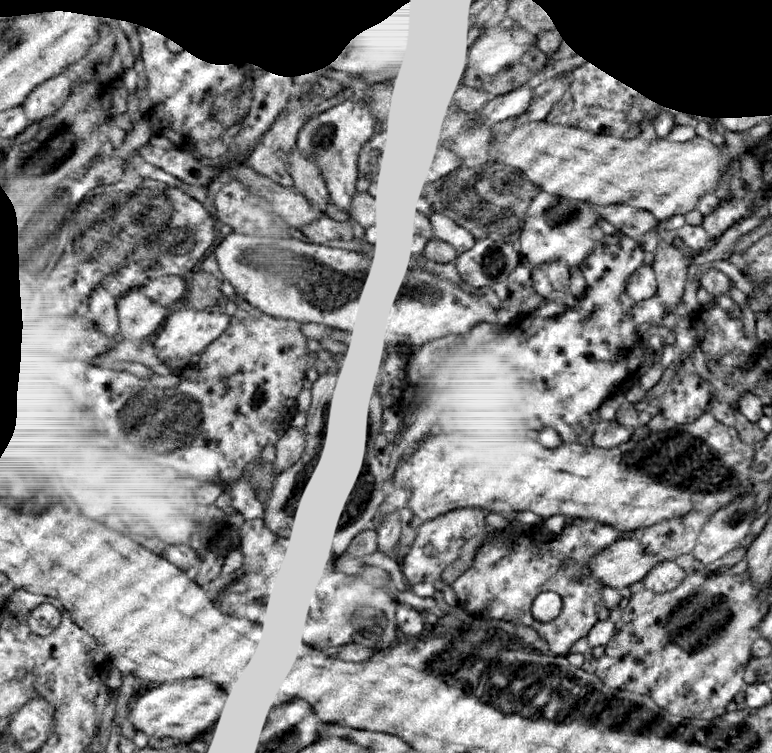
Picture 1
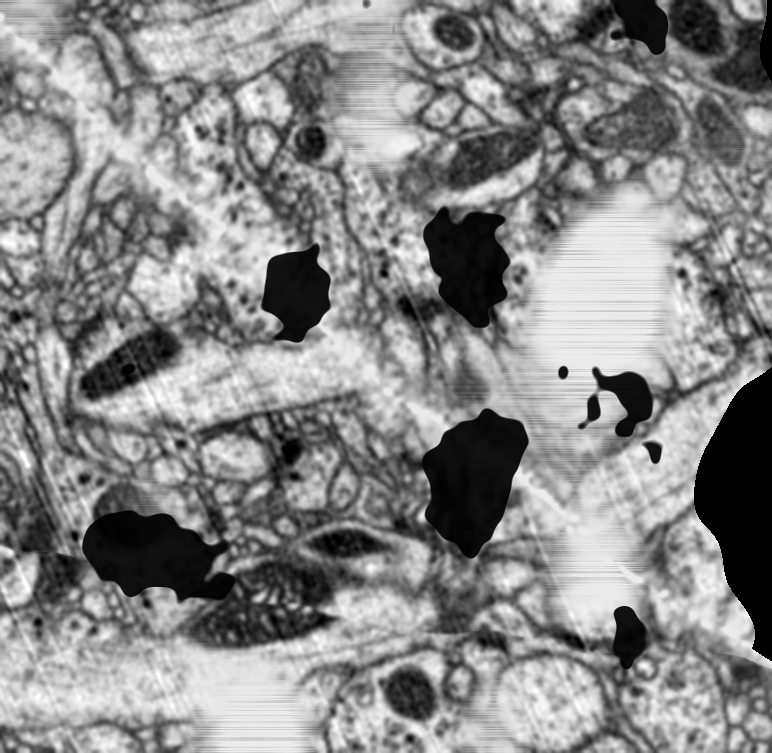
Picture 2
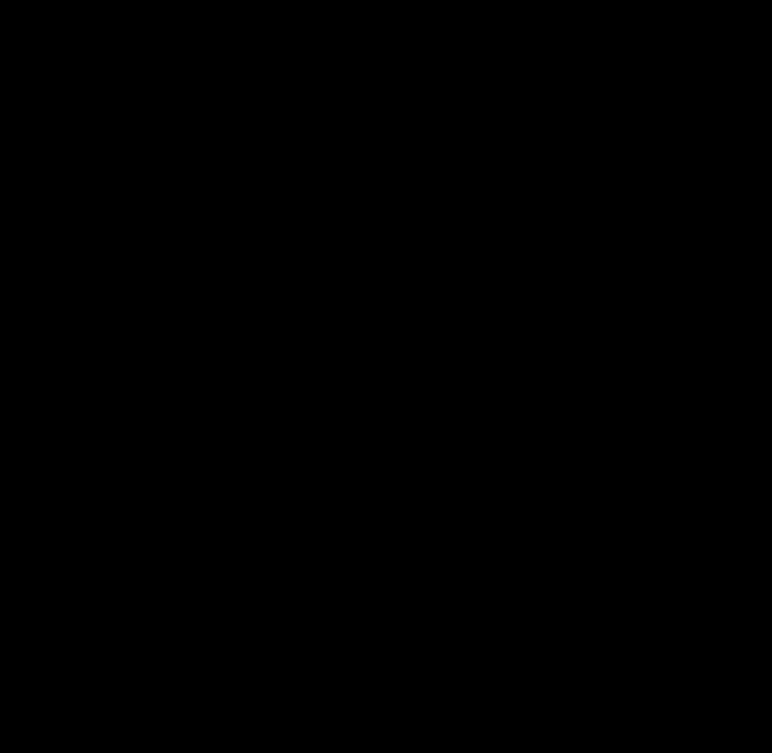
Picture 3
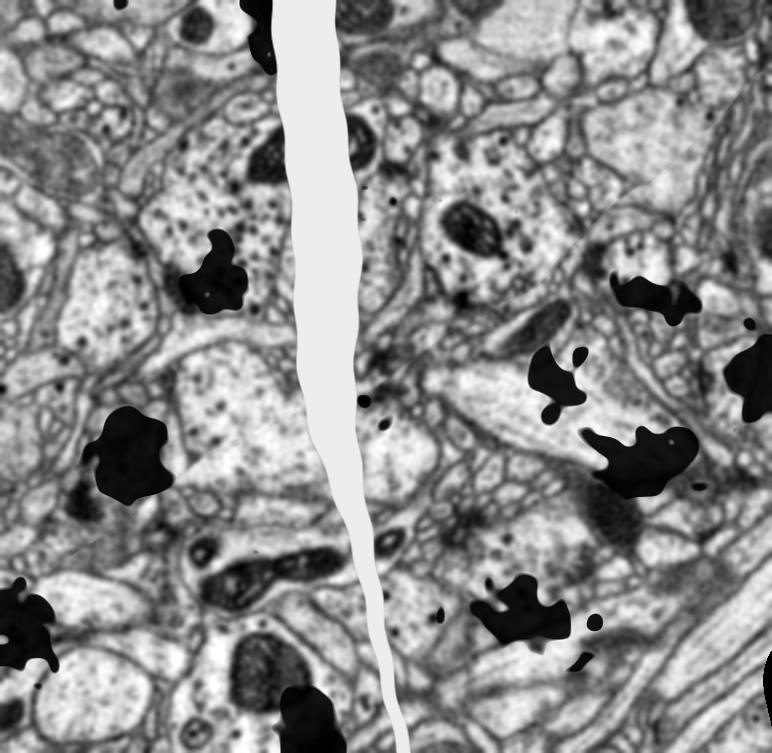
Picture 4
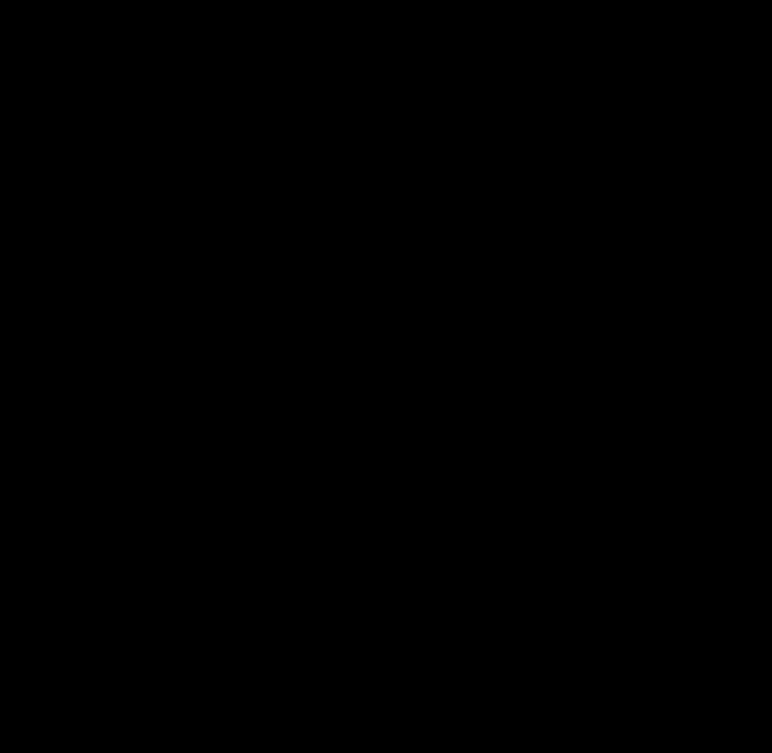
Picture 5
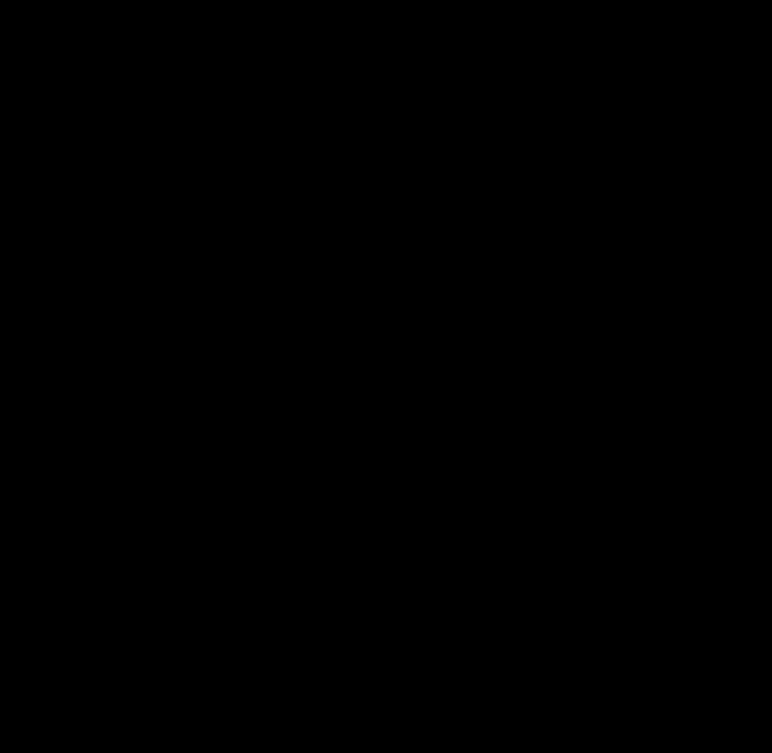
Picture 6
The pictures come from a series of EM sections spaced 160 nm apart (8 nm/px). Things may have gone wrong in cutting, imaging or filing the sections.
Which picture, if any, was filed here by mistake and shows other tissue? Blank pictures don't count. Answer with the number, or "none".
none

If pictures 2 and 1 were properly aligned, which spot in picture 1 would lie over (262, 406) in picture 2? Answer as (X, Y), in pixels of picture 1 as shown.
(566, 509)

